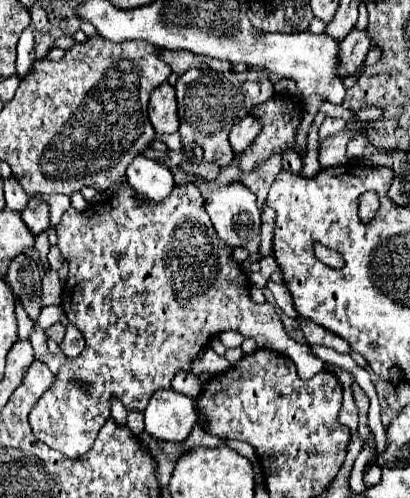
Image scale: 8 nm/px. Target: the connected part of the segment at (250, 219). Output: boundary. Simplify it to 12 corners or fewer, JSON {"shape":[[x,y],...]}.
{"shape":[[243,184],[205,200],[217,236],[231,248],[259,234],[255,194]]}

